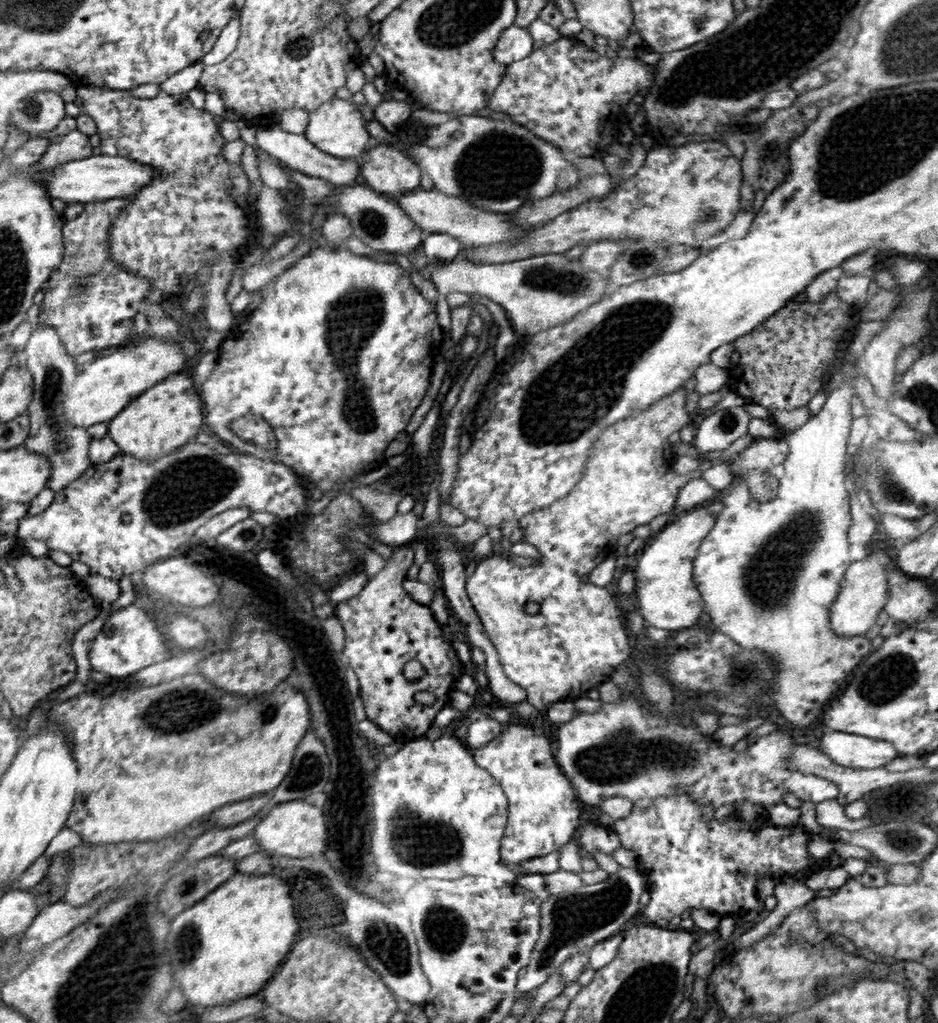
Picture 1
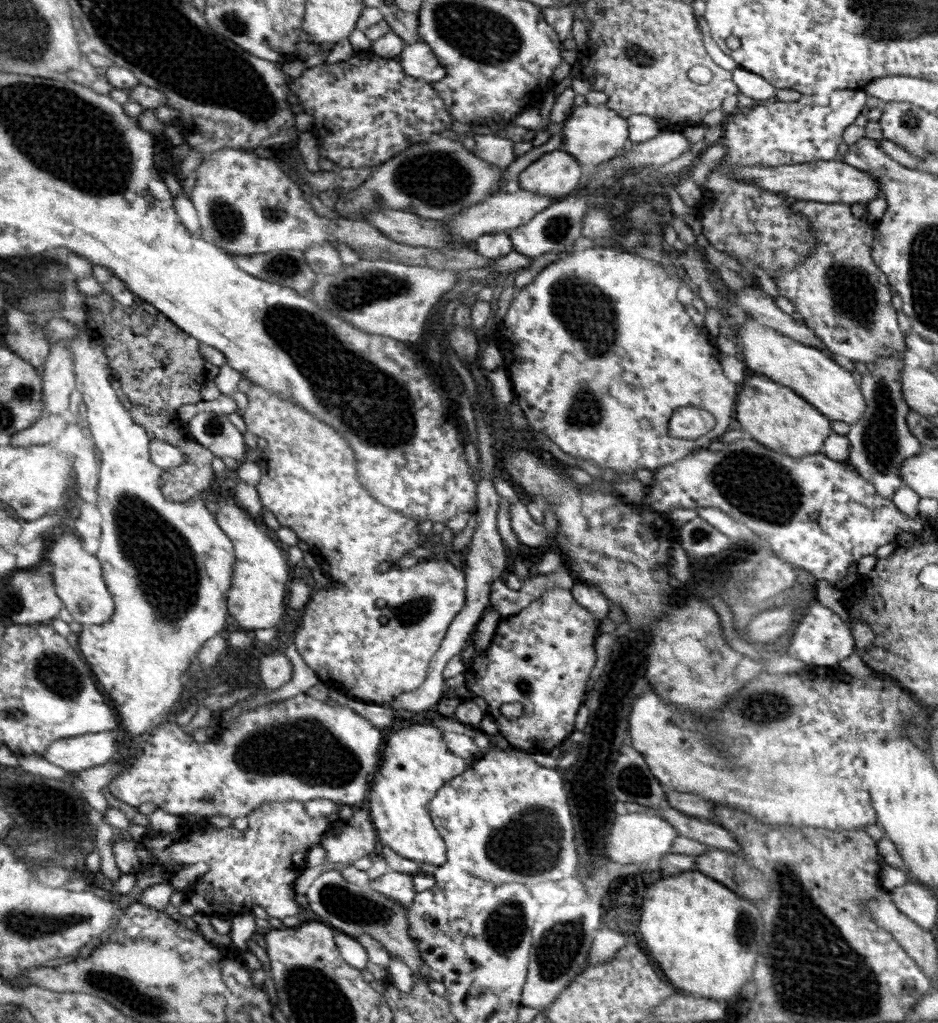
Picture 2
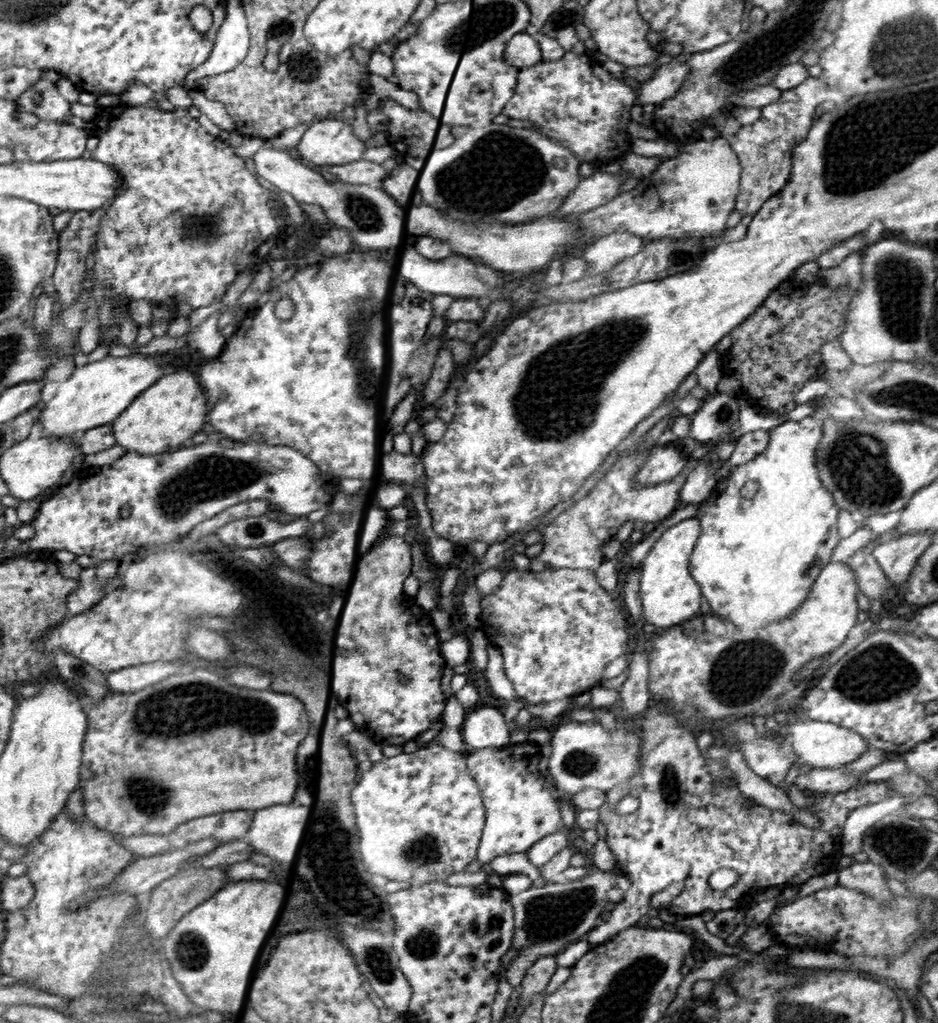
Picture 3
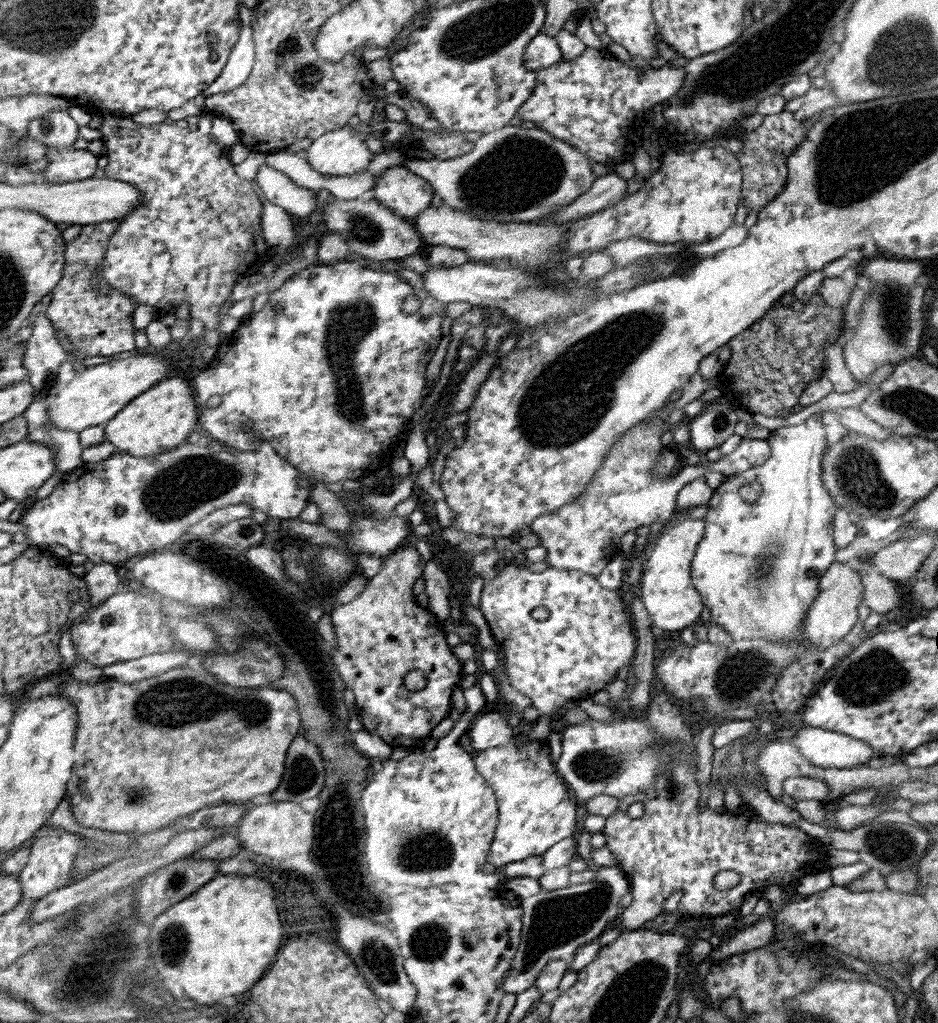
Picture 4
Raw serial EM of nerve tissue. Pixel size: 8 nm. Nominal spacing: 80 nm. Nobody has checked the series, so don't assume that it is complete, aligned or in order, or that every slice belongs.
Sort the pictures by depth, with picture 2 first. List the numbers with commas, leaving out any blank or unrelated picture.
2, 1, 4, 3

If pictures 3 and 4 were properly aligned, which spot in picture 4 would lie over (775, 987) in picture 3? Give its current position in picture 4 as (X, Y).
(771, 987)

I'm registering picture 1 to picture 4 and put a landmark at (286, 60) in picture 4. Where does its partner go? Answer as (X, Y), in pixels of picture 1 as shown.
(276, 33)

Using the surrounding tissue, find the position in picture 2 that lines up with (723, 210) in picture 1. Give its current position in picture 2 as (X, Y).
(212, 213)

